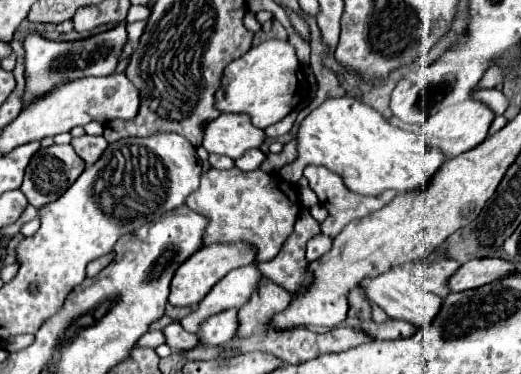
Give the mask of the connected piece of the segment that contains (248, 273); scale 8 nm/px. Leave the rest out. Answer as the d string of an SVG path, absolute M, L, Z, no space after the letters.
M258 263L230 271L218 285L214 285L212 293L200 301L198 309L180 321L182 327L190 333L196 333L206 317L216 315L224 309L240 309L254 295L254 291L260 289L262 277L264 275L258 269Z

